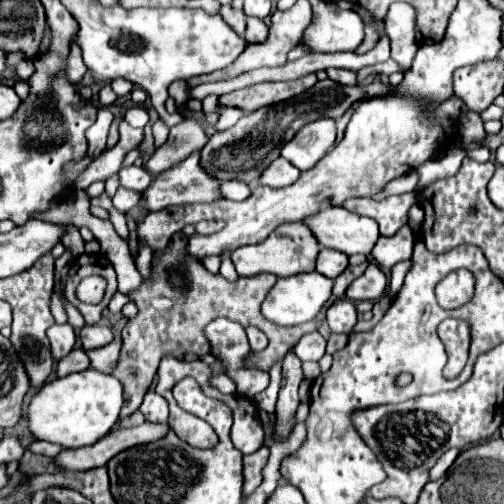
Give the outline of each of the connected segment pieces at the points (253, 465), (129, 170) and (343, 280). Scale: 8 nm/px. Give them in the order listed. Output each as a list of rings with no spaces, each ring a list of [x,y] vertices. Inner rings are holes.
[[[262,445],[258,451],[244,455],[244,495],[248,497],[262,483],[262,469],[268,461],[270,449]]]
[[[138,165],[122,167],[118,171],[118,177],[120,177],[120,187],[130,189],[130,191],[138,191],[138,193],[142,193],[148,187],[148,183],[152,181],[152,177]]]
[[[364,263],[364,265],[358,265],[358,267],[348,267],[344,273],[340,273],[340,275],[334,279],[334,291],[332,291],[332,293],[342,299],[346,287],[348,287],[356,277],[360,277],[360,275],[364,273],[364,269],[366,269],[366,263]]]

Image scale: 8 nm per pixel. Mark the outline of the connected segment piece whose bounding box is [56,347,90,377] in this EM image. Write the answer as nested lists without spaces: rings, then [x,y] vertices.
[[[80,347],[80,349],[74,349],[68,357],[64,357],[64,361],[58,363],[58,377],[64,377],[64,375],[70,375],[70,373],[76,373],[76,371],[84,371],[90,367],[90,359],[86,355],[86,351]]]

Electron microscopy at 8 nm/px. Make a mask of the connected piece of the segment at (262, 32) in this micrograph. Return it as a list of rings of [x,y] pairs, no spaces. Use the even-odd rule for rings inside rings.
[[[248,17],[248,27],[246,27],[246,41],[248,43],[262,43],[268,39],[268,25],[258,19],[258,17]]]

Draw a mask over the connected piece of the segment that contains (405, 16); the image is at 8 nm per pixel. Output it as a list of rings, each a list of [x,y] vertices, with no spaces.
[[[404,3],[392,5],[386,17],[386,33],[390,37],[392,47],[392,59],[408,69],[414,61],[414,55],[418,51],[416,39],[414,39],[414,9]]]

